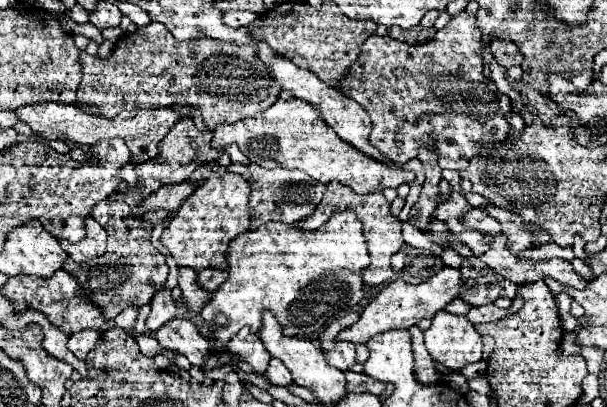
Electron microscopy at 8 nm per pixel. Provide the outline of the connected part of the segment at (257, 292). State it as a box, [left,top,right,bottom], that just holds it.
[200,211,370,349]

